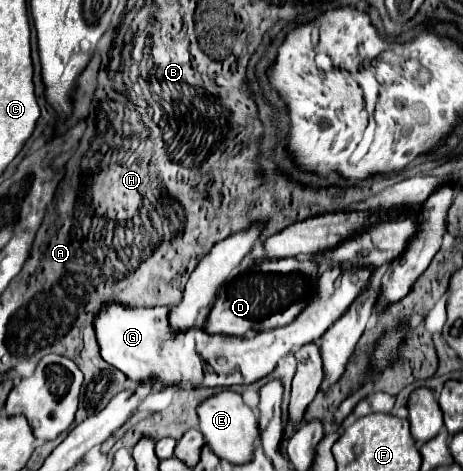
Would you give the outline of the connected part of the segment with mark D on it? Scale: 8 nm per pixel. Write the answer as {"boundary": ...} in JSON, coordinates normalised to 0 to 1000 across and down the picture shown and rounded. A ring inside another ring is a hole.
{"boundary":[[[583,550],[553,558],[497,592],[471,622],[454,665],[445,673],[441,703],[445,707],[479,707],[479,711],[531,711],[536,703],[570,703],[605,690],[622,690],[648,656],[678,631],[683,622],[683,563],[665,550]]]}

